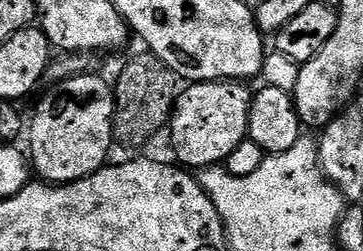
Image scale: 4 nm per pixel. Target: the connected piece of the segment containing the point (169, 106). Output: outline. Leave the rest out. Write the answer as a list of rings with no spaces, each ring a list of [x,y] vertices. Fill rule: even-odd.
[[[142,53],[123,67],[119,80],[114,80],[115,130],[113,139],[123,147],[143,147],[159,130],[166,128],[175,109],[175,101],[181,90],[181,80],[165,61],[156,55]]]

